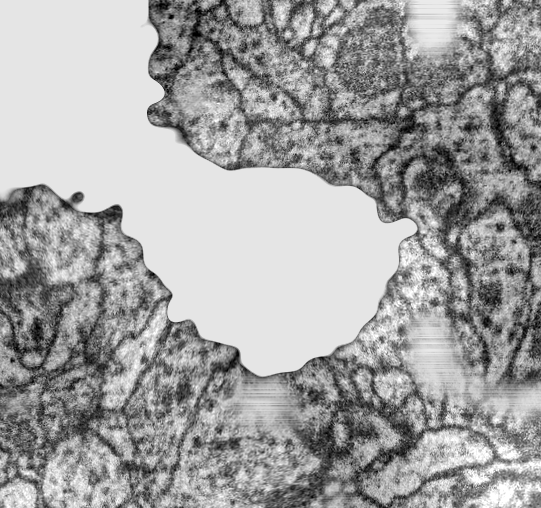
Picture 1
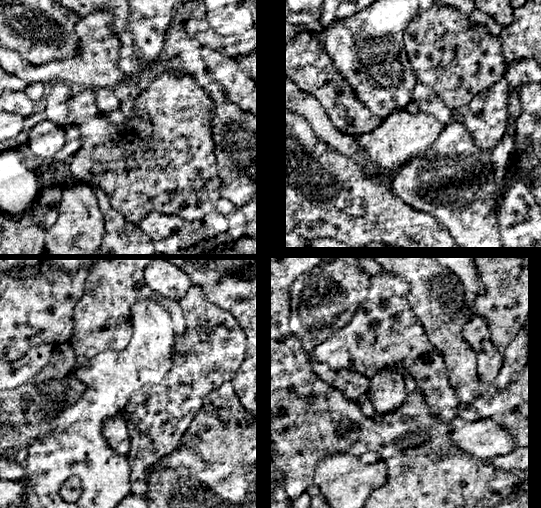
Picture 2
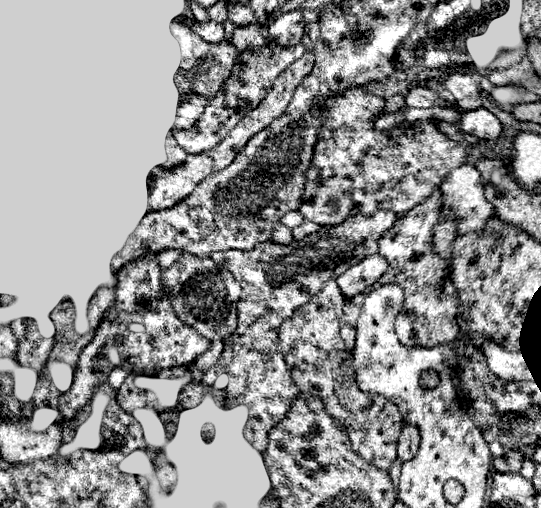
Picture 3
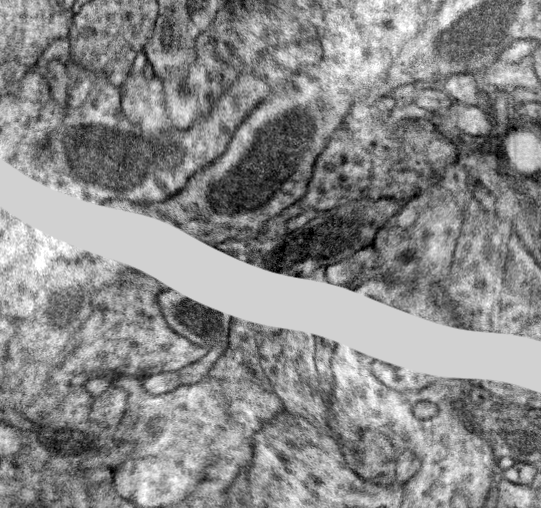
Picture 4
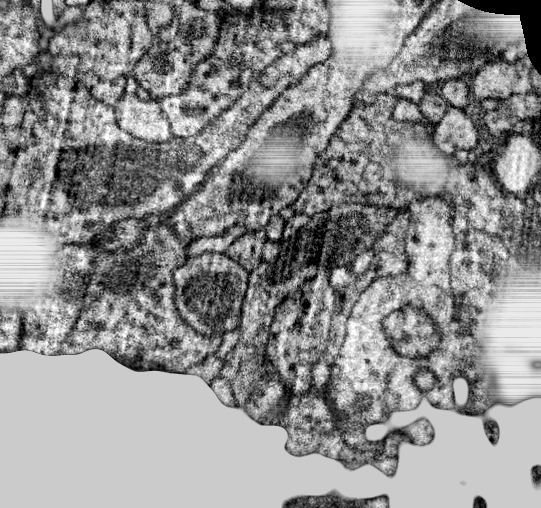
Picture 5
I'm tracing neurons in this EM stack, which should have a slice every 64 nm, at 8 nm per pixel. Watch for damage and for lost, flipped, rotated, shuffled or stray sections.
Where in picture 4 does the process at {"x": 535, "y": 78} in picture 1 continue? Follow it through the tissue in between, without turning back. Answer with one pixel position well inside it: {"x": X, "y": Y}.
{"x": 60, "y": 50}

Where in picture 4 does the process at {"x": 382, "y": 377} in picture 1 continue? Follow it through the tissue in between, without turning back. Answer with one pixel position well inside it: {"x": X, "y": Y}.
{"x": 109, "y": 404}

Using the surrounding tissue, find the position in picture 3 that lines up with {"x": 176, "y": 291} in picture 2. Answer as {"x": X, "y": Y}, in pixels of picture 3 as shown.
{"x": 352, "y": 287}

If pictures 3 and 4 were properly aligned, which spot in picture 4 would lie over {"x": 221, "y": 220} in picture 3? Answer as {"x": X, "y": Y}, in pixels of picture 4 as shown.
{"x": 221, "y": 217}

